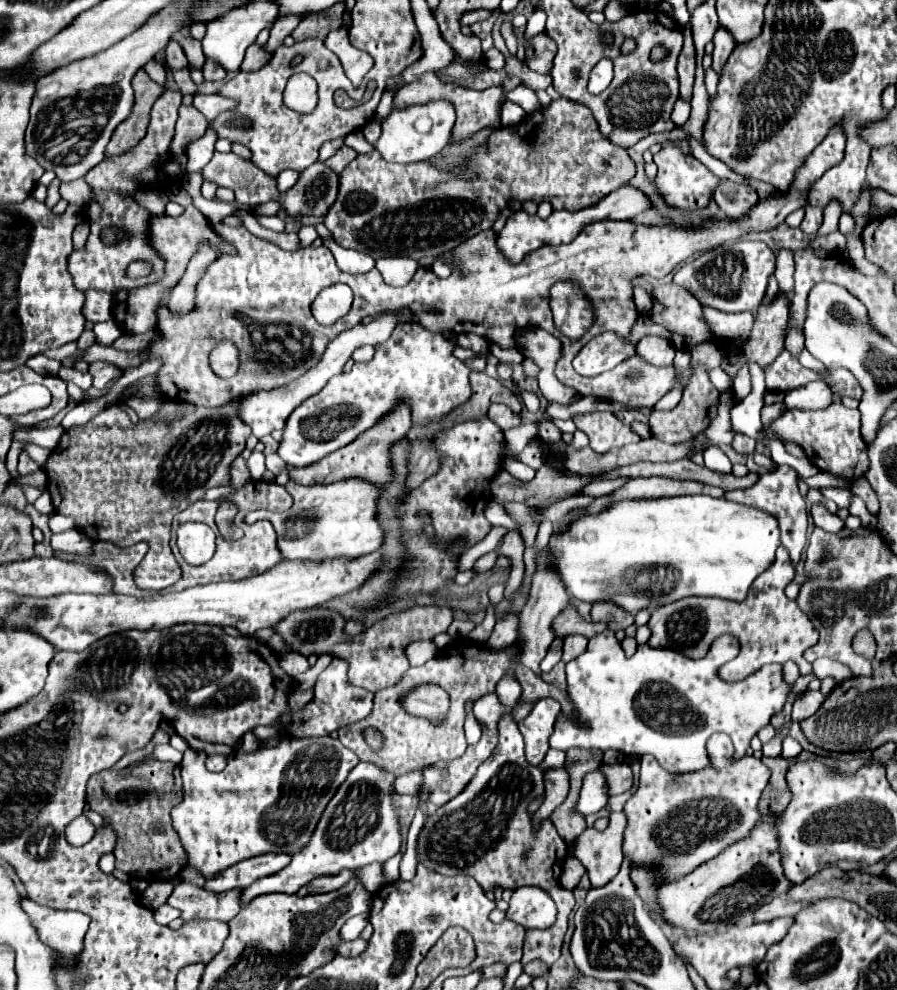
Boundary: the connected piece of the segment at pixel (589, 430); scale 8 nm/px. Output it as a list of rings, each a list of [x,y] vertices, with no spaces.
[[[611,412],[575,414],[573,422],[577,430],[589,436],[589,446],[598,454],[605,454],[611,448],[627,446],[641,440],[639,434],[631,432],[631,428],[621,424],[621,420]]]

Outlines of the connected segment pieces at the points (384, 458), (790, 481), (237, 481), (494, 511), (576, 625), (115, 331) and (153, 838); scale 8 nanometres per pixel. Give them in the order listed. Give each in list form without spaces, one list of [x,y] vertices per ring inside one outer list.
[[[399,406],[399,410],[395,410],[395,414],[391,414],[391,418],[383,418],[383,422],[379,422],[379,426],[373,426],[371,430],[367,430],[367,434],[361,434],[355,442],[351,442],[351,446],[345,446],[343,450],[337,450],[335,454],[329,454],[327,458],[321,458],[319,462],[311,464],[311,466],[303,466],[303,468],[291,468],[289,476],[295,482],[303,482],[303,484],[331,484],[335,480],[343,480],[343,478],[367,478],[369,482],[377,482],[377,484],[391,484],[393,482],[393,468],[391,468],[391,446],[401,442],[409,428],[411,428],[411,414],[407,410],[407,406]]]
[[[779,466],[775,472],[759,476],[757,484],[747,488],[747,490],[731,490],[725,494],[727,500],[739,502],[739,504],[749,504],[759,510],[765,510],[773,514],[779,520],[779,530],[781,530],[781,544],[787,548],[791,554],[791,562],[799,562],[801,552],[807,544],[807,504],[805,498],[799,494],[797,488],[797,472],[789,466]]]
[[[241,456],[235,458],[235,462],[231,464],[231,472],[229,474],[231,474],[231,480],[229,480],[231,488],[239,488],[239,486],[247,484],[247,480],[251,480],[249,472],[247,472],[247,466],[245,466],[245,460]]]
[[[489,502],[485,506],[485,518],[489,520],[491,526],[505,526],[507,530],[517,530],[517,524],[507,516],[507,512],[501,508],[501,504]]]
[[[567,604],[567,608],[553,620],[551,630],[559,638],[569,636],[569,634],[581,634],[585,638],[591,638],[591,636],[607,630],[607,624],[605,622],[587,622],[579,616],[579,612],[575,610],[573,604]]]
[[[113,318],[95,324],[93,332],[95,332],[96,337],[95,343],[104,347],[110,347],[113,344],[113,340],[117,340],[123,334],[121,328],[119,328],[119,322],[113,320]]]
[[[145,760],[143,764],[123,770],[101,770],[87,784],[87,804],[101,816],[109,816],[119,842],[115,848],[115,866],[131,878],[163,880],[175,878],[187,864],[187,854],[181,848],[179,836],[171,826],[169,810],[181,798],[179,766],[171,762]]]

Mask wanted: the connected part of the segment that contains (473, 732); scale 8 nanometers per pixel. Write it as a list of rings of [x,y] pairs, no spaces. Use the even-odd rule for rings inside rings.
[[[467,702],[465,711],[467,714],[467,722],[464,723],[464,734],[467,744],[477,744],[481,738],[481,728],[477,726],[477,720],[473,714],[473,702]]]

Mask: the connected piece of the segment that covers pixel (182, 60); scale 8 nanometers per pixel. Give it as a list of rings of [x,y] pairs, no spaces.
[[[169,42],[165,48],[165,66],[171,70],[181,70],[187,66],[187,58],[185,52],[181,50],[181,46],[177,42]]]

